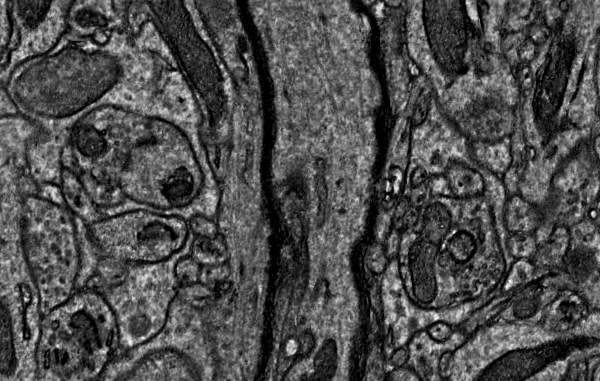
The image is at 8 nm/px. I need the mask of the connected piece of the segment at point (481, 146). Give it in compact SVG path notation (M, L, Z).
M510 136L496 142L473 141L471 154L478 163L503 177L512 160Z

